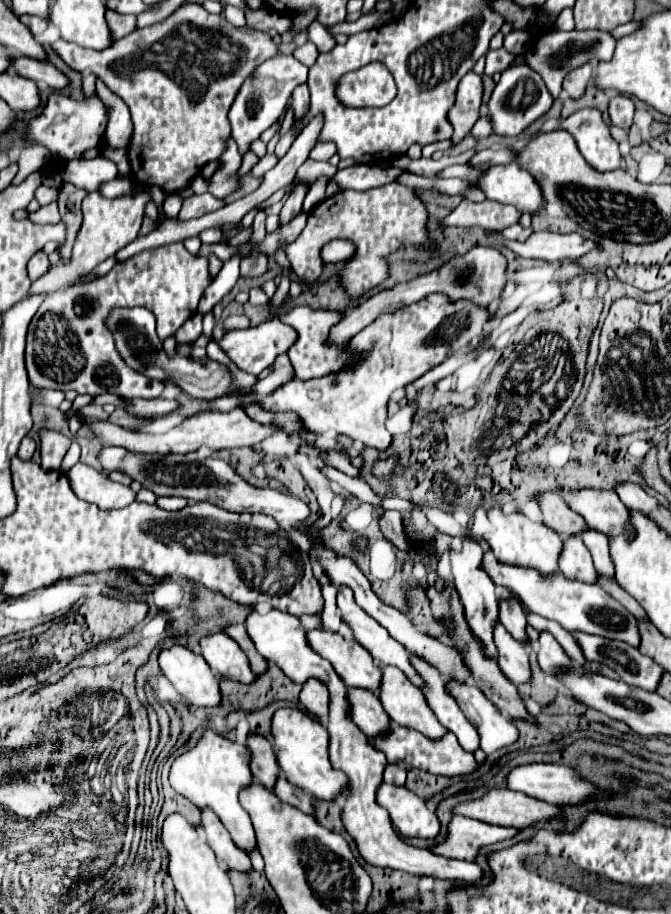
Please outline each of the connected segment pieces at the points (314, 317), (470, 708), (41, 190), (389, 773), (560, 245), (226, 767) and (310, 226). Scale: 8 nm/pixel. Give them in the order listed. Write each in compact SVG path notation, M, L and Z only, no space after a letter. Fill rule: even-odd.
M291 307L283 313L277 313L275 315L279 321L291 325L297 329L299 333L299 341L291 347L291 351L287 353L291 363L293 363L293 369L295 369L295 377L299 379L313 379L313 377L321 377L325 375L327 371L339 371L353 355L345 351L345 347L327 347L325 345L325 339L329 335L329 329L331 325L335 325L339 321L339 313L333 313L333 311L315 311L311 307Z
M447 681L447 689L465 717L477 727L481 735L481 749L487 755L509 747L519 739L519 729L515 727L513 719L495 709L495 705L483 697L483 693L479 693L479 687Z
M37 187L37 191L35 191L35 199L39 201L39 205L47 205L47 203L51 203L53 199L57 199L57 195L59 195L59 191L55 191L55 189L49 189L49 187Z
M387 765L383 777L385 777L385 783L403 787L405 781L407 781L407 771L405 771L405 769L399 769L399 767L395 767L395 765Z
M533 233L527 241L515 243L505 241L513 253L525 259L541 259L541 261L563 261L563 259L577 259L595 247L593 241L583 239L579 233Z
M209 729L203 733L195 749L179 755L173 761L171 775L169 775L171 787L179 795L189 799L193 805L197 805L199 809L205 809L205 807L211 809L221 819L225 829L231 833L233 843L245 853L251 853L253 849L257 849L257 839L255 839L249 813L243 811L239 803L239 793L251 787L253 783L253 773L249 763L251 763L251 749L247 749L245 745L233 743Z
M401 183L375 187L369 191L339 191L333 197L321 201L309 215L303 233L287 245L287 257L291 257L293 273L301 283L313 285L323 277L325 261L321 257L323 247L335 239L347 239L355 245L353 257L337 271L339 283L345 289L349 301L361 301L369 291L381 285L389 277L387 255L401 247L423 247L425 251L437 251L437 243L429 235L429 211L417 193Z

